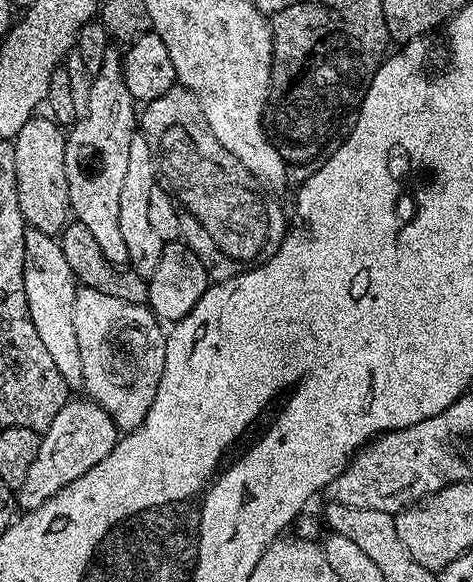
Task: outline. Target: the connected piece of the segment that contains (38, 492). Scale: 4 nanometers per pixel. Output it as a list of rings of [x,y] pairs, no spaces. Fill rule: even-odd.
[[[68,400],[60,412],[56,412],[56,420],[42,434],[40,452],[36,460],[32,460],[32,468],[28,472],[28,480],[16,491],[16,506],[19,511],[35,510],[44,504],[56,492],[60,492],[72,480],[80,480],[88,468],[96,468],[104,456],[112,452],[118,442],[120,431],[118,425],[93,400],[74,402]]]

